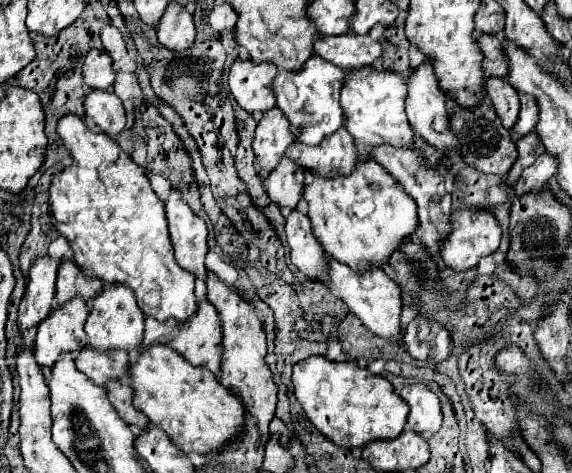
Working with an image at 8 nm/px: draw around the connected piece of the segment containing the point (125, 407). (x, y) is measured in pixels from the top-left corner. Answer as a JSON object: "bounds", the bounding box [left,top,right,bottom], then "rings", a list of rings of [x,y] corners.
{"bounds":[107,382,147,428],"rings":[[[111,382],[111,386],[107,386],[107,400],[111,402],[111,406],[117,410],[117,414],[133,424],[133,426],[139,426],[139,428],[145,428],[147,426],[147,416],[143,416],[141,410],[137,410],[133,404],[131,404],[131,386],[127,386],[125,382]]]}

